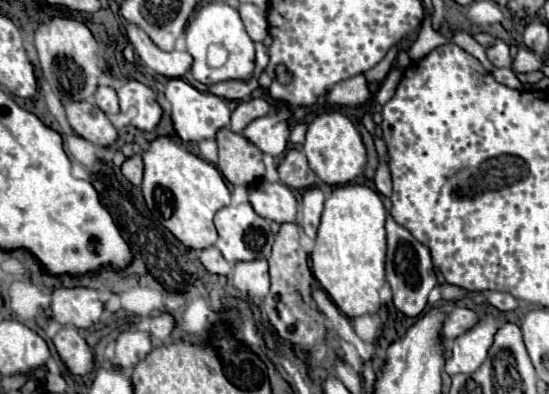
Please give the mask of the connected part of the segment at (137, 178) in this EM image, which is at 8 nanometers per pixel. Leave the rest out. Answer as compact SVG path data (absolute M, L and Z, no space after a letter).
M140 155L128 157L128 159L124 161L124 165L122 165L122 175L124 175L130 183L134 183L136 187L142 183L142 171L144 171L144 167L142 167Z

